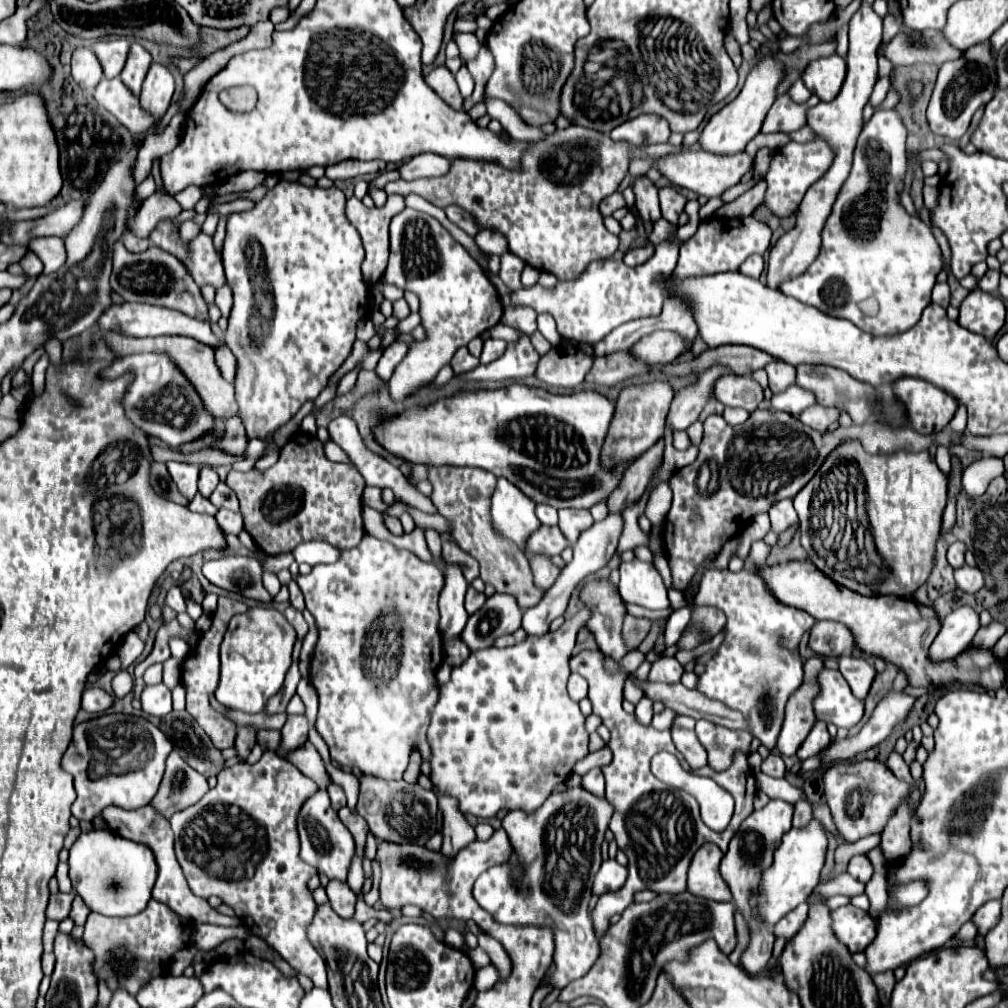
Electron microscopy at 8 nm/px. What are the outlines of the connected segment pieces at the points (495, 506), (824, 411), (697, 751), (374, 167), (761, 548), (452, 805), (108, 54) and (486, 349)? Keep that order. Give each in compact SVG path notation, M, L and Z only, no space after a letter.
M503 477L497 481L491 499L491 525L503 539L513 541L521 551L525 551L527 539L541 527L535 515L535 503Z
M819 405L807 407L799 415L801 423L805 423L805 425L817 429L817 431L825 431L837 419L839 419L839 409L835 409L835 407L819 407Z
M673 727L671 733L673 733L673 743L675 743L675 747L683 753L683 757L687 759L687 763L689 763L693 769L703 767L703 765L707 763L707 751L705 751L705 747L701 745L701 741L697 739L695 731Z
M349 159L337 165L331 165L325 169L325 175L329 179L349 179L349 177L357 177L357 175L367 175L367 173L379 173L385 169L387 163L383 161L357 161L357 159Z
M755 541L755 543L751 545L751 553L749 553L747 561L745 561L745 569L751 571L751 565L749 565L749 563L753 563L753 561L755 561L755 563L763 563L763 561L767 559L769 551L771 551L771 547L769 547L765 541Z
M423 773L419 777L419 785L423 789L433 791L439 797L439 809L443 811L443 847L441 847L441 851L445 855L455 855L461 847L465 847L467 843L471 843L475 839L475 831L473 831L471 823L467 821L465 813L459 809L457 799L443 795L443 793L439 795L435 791L435 785Z
M115 39L115 41L97 41L93 43L93 51L99 57L103 65L103 73L107 79L113 79L121 73L125 67L127 55L129 55L131 43L127 39Z
M487 339L485 341L485 345L483 345L483 353L481 353L481 363L483 365L487 365L487 363L491 363L491 361L495 361L495 359L499 359L501 355L503 355L503 351L505 351L505 341L503 339Z

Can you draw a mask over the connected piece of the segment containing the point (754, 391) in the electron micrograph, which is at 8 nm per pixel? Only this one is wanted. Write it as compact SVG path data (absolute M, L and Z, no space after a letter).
M721 375L713 385L713 397L727 407L741 407L751 413L763 401L763 389L751 377Z

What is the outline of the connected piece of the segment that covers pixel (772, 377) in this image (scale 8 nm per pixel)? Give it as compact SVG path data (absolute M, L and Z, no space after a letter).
M783 361L767 363L765 371L767 371L767 375L769 375L769 389L771 389L773 393L785 391L789 385L795 383L795 367L793 367L793 365L787 365L787 363L783 363Z

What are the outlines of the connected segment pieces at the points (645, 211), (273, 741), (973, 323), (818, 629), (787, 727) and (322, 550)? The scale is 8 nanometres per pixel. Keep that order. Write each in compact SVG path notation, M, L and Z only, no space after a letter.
M639 177L633 185L633 191L637 195L637 211L641 215L643 221L651 221L655 223L657 219L661 219L661 209L659 209L659 197L657 197L657 189L655 185L647 179L647 177Z
M257 731L257 745L261 745L267 751L277 751L281 743L279 731Z
M975 287L961 303L957 323L985 339L993 339L1005 323L1005 305L999 297Z
M817 621L811 629L809 647L823 657L839 657L855 649L855 637L843 623Z
M803 683L803 687L799 687L799 691L795 691L795 695L791 695L787 703L783 729L777 739L779 753L787 757L795 755L815 721L815 713L811 711L811 687Z
M301 543L293 551L293 557L297 563L307 563L313 567L317 563L333 563L333 559L339 557L339 549L329 543Z

